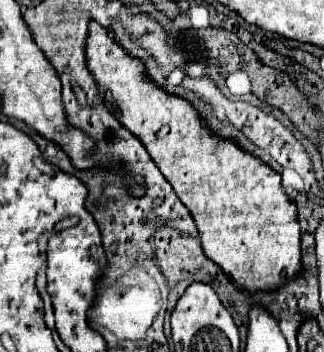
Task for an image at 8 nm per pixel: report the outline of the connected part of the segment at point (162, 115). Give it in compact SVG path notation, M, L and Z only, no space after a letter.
M89 21L87 45L85 45L87 69L95 77L97 89L101 91L107 109L119 117L119 121L143 141L147 153L171 183L177 197L191 211L199 229L203 251L215 261L235 283L247 291L275 289L289 281L301 271L301 247L299 247L299 225L297 209L293 201L281 189L281 175L267 167L261 159L241 149L235 139L223 139L215 135L199 111L183 97L167 93L163 87L153 83L147 75L145 61L127 53L97 21Z

